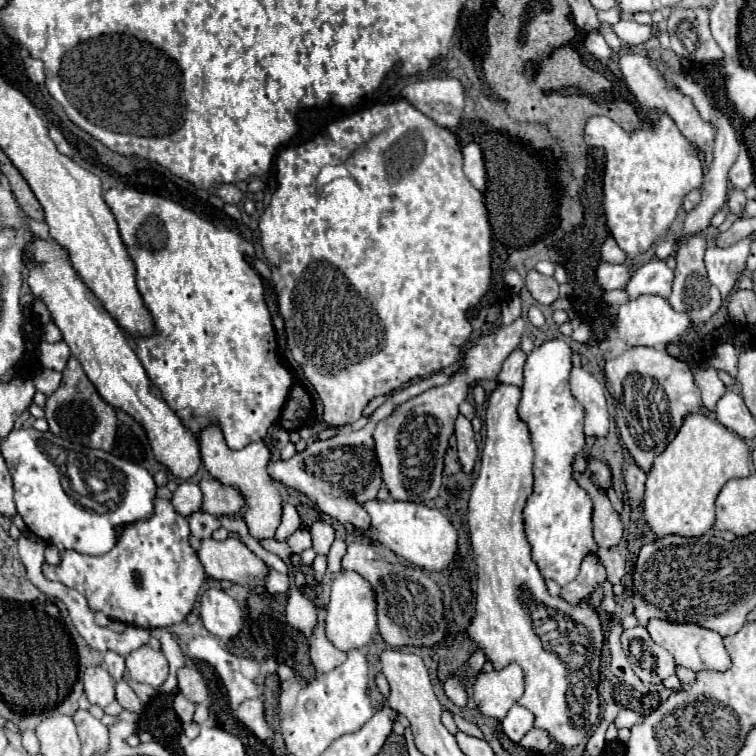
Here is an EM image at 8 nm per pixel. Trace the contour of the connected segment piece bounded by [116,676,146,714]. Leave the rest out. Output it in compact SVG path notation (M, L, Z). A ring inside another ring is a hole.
M126 676L116 682L116 700L120 702L120 706L122 706L124 710L132 710L134 714L142 714L144 708L146 708L144 702L142 702L142 700L136 696L136 692L130 688Z

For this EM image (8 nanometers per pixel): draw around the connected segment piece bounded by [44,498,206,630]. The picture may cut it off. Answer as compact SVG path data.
M156 498L154 514L148 520L122 526L118 542L108 554L88 556L88 554L78 554L74 550L62 550L60 564L52 566L44 562L44 578L58 580L68 588L78 590L88 600L92 612L104 612L110 620L146 628L146 630L170 628L182 622L190 614L190 610L196 604L198 590L204 584L204 576L206 576L204 566L200 566L200 560L196 558L196 552L192 550L188 538L190 538L188 520L174 510L170 500Z

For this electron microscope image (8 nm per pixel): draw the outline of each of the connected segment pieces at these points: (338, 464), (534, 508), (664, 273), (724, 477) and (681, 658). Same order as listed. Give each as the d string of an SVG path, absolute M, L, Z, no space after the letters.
M438 372L438 374L432 374L424 380L414 382L410 386L402 388L402 390L396 390L392 394L392 398L372 414L370 422L364 428L360 428L360 430L344 428L340 434L336 434L328 440L314 440L304 452L296 452L290 460L270 462L268 474L274 480L284 482L286 486L292 486L298 492L306 494L310 500L314 500L320 506L322 512L326 512L330 518L342 522L344 526L354 524L354 526L366 528L370 524L370 518L360 504L376 498L378 488L382 486L380 466L378 466L378 460L376 460L376 454L374 454L374 442L372 442L372 430L374 430L376 422L386 418L398 404L426 392L428 388L442 386L444 382L450 382L452 376L454 376L454 372L452 374Z
M558 338L534 348L524 364L524 386L522 386L522 398L518 402L518 416L528 426L534 448L534 490L528 496L528 502L524 504L522 510L524 532L532 546L532 560L536 562L540 574L546 580L554 580L558 586L572 582L580 570L580 562L588 554L596 554L598 550L598 544L592 536L592 506L594 506L592 498L572 476L574 460L586 446L586 436L584 436L584 408L570 394L570 386L568 386L568 374L572 368L570 354L572 354L570 346Z
M652 258L632 274L626 292L630 294L630 298L638 298L642 294L668 296L672 280L674 280L674 270L670 270L664 260Z
M692 412L676 438L654 460L644 492L644 516L658 538L668 534L702 536L714 524L714 500L732 478L750 476L748 444L712 416Z
M654 618L652 622L648 622L648 632L650 632L652 640L656 644L660 644L662 648L666 648L680 666L690 668L692 672L726 670L730 666L730 656L722 644L722 636L716 634L714 630L696 626L696 624L674 624L674 622L668 622L662 618Z

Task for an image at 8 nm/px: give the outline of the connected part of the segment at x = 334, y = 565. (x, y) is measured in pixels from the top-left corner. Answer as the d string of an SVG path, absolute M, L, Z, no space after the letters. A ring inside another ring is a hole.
M336 538L334 544L332 544L332 548L330 548L330 552L328 552L328 570L332 574L336 574L336 572L342 570L340 562L342 562L344 554L346 554L346 542L342 538Z

